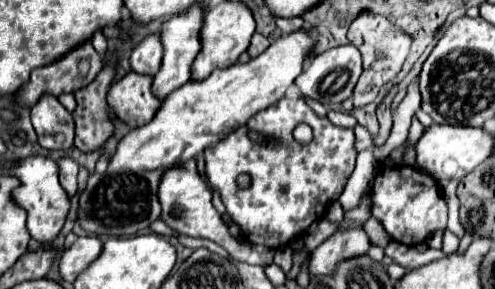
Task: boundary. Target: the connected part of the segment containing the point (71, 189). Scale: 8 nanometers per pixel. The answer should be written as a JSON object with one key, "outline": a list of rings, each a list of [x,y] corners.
{"outline":[[[73,159],[59,161],[59,179],[69,197],[77,195],[77,173],[79,173],[79,165]]]}

